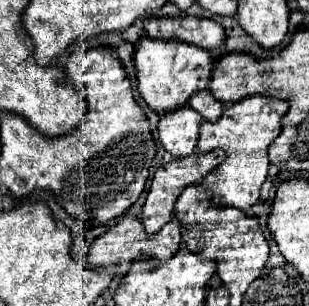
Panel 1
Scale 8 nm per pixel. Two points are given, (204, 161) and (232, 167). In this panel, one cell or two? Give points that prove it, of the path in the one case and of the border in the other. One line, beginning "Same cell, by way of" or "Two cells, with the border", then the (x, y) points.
Two cells, with the border (196, 151), (212, 152), (213, 150), (221, 149), (226, 154), (225, 161), (221, 162), (210, 174), (207, 174), (207, 177), (200, 185)

